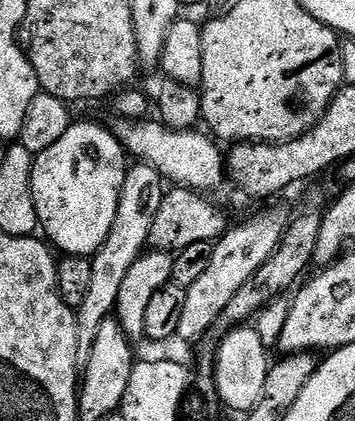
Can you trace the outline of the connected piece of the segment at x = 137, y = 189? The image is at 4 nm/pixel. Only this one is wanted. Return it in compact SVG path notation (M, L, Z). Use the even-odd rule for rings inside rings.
M144 163L133 164L130 164L125 171L125 182L119 195L119 211L115 211L115 223L111 223L111 235L107 235L107 243L103 243L103 247L99 247L99 251L91 258L92 278L88 294L80 307L75 310L79 335L77 363L81 367L91 359L91 347L95 343L95 335L99 335L103 319L114 316L119 290L127 271L131 271L131 263L138 261L142 253L146 252L151 227L155 224L155 217L159 215L167 192L167 182L155 166Z

